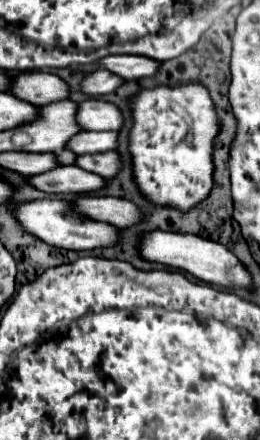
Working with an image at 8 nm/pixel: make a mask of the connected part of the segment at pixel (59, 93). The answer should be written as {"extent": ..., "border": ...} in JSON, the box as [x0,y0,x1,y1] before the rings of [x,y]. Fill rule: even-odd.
{"extent":[16,71,70,105],"border":[[[44,71],[22,73],[16,77],[16,95],[32,105],[50,105],[70,97],[70,87],[64,79]]]}

